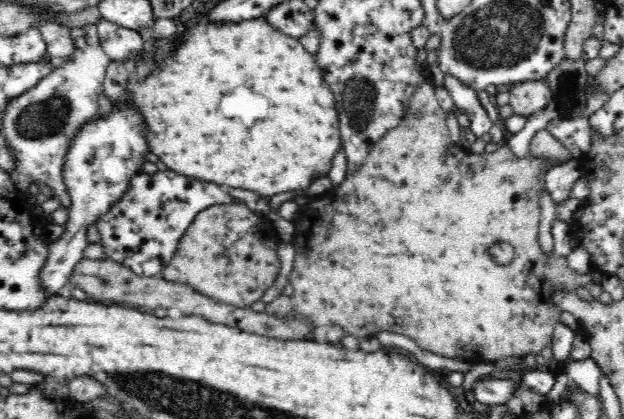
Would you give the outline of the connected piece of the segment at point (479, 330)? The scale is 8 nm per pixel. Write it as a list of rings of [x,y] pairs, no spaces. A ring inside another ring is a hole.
[[[430,81],[420,83],[414,89],[410,101],[402,107],[404,115],[400,117],[400,123],[396,123],[396,127],[388,129],[374,143],[374,149],[370,151],[369,157],[364,160],[362,167],[354,175],[345,177],[339,187],[333,188],[331,191],[322,195],[309,197],[306,206],[299,208],[295,219],[292,221],[295,233],[291,243],[296,250],[296,255],[293,262],[293,269],[287,278],[287,283],[290,283],[294,290],[292,291],[291,297],[283,297],[280,295],[277,300],[267,305],[265,311],[256,312],[251,308],[242,309],[216,302],[206,298],[202,293],[195,291],[186,284],[171,282],[163,277],[140,276],[135,274],[129,267],[123,266],[117,261],[108,258],[94,260],[82,258],[74,267],[74,271],[69,279],[69,285],[74,283],[74,285],[86,292],[89,299],[93,301],[106,300],[113,302],[114,305],[126,305],[128,303],[128,305],[140,305],[140,307],[150,307],[154,310],[157,308],[166,308],[172,313],[178,309],[184,315],[200,315],[200,317],[208,319],[210,323],[221,323],[222,325],[228,325],[228,327],[238,327],[242,331],[250,331],[250,333],[256,335],[272,338],[304,340],[309,335],[321,334],[326,325],[335,323],[345,331],[344,337],[340,337],[337,345],[342,345],[342,347],[349,350],[360,349],[361,339],[370,337],[368,333],[376,334],[379,331],[390,331],[409,337],[423,350],[442,355],[442,357],[452,357],[468,361],[471,365],[487,361],[497,362],[509,358],[525,357],[530,353],[532,355],[540,354],[544,347],[551,345],[555,325],[559,319],[562,319],[560,314],[563,310],[560,310],[560,306],[554,302],[554,295],[556,293],[577,293],[578,289],[588,288],[591,281],[590,271],[587,273],[576,272],[576,270],[570,268],[566,263],[566,256],[558,256],[552,250],[548,252],[549,254],[545,254],[539,243],[541,192],[545,189],[546,173],[552,169],[555,161],[549,158],[534,157],[530,152],[528,156],[520,158],[511,151],[508,145],[499,145],[491,153],[484,152],[474,155],[468,152],[470,165],[466,163],[458,171],[459,157],[448,157],[448,159],[444,159],[444,133],[448,133],[447,113],[438,104],[434,88]],[[502,242],[510,244],[514,251],[514,259],[510,263],[506,263],[506,265],[500,265],[488,253],[484,253],[490,245],[493,246]]]

